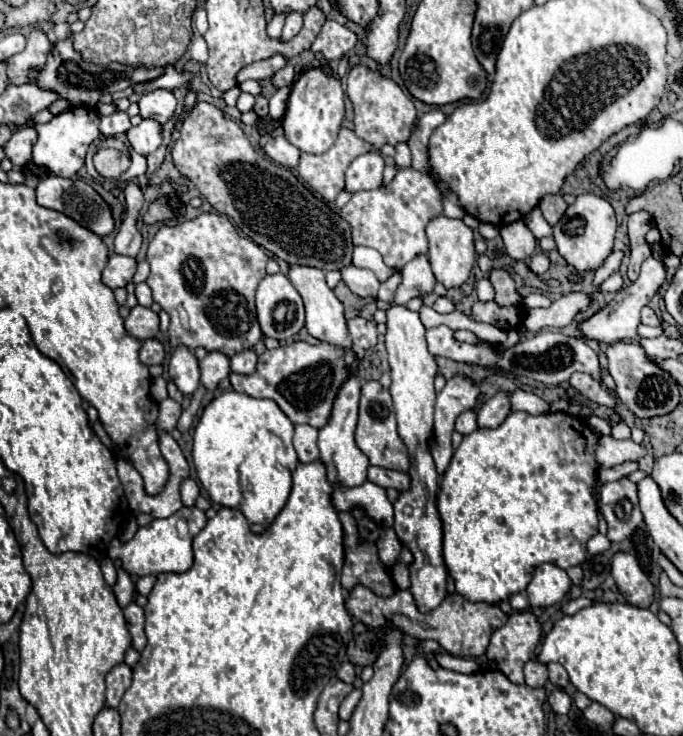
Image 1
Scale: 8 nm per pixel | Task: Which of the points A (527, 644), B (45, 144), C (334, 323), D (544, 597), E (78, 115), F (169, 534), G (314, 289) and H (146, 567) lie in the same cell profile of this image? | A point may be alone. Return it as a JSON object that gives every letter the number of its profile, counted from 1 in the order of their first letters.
{"A":1,"B":2,"C":3,"D":4,"E":2,"F":5,"G":3,"H":5}

